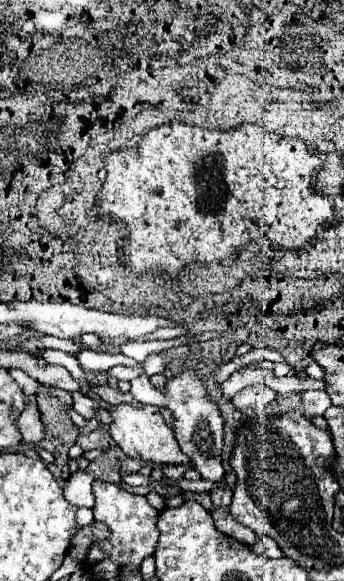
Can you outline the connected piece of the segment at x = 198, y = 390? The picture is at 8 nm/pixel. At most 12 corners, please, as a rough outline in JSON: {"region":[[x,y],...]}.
{"region":[[192,369],[166,391],[132,381],[140,403],[168,407],[204,481],[224,481],[224,419]]}

